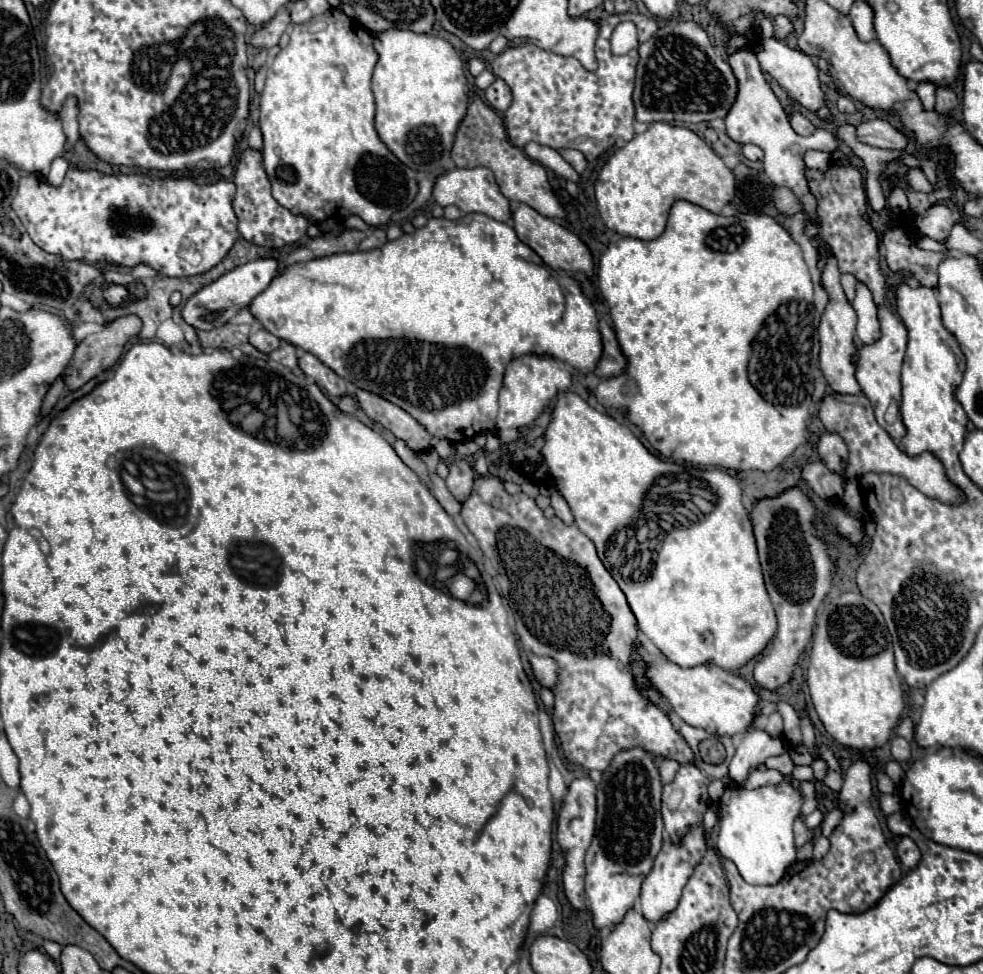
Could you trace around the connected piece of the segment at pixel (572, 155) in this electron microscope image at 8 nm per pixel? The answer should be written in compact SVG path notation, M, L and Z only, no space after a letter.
M560 149L558 153L576 169L576 173L582 173L582 171L586 169L586 159L584 159L584 155L582 155L580 151L574 151L574 149Z

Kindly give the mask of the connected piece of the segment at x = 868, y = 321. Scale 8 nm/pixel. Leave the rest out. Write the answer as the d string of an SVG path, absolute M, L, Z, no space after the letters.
M856 283L856 297L852 301L852 307L858 313L858 325L856 325L856 337L862 345L876 343L880 339L880 321L878 321L878 305L874 303L874 297L870 289L864 283Z

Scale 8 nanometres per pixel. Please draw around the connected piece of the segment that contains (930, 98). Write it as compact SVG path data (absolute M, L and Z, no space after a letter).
M928 81L916 85L916 93L922 99L922 105L926 109L932 109L934 107L934 89L936 89L936 85L934 83L928 83Z

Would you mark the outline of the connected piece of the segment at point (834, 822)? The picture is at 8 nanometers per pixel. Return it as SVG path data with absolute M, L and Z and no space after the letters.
M836 807L827 814L833 815L825 815L821 824L821 831L824 836L829 837L832 831L841 823L841 817L844 816L844 813Z

